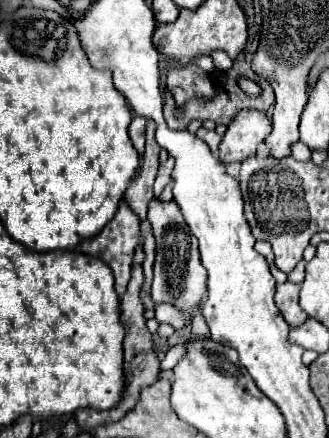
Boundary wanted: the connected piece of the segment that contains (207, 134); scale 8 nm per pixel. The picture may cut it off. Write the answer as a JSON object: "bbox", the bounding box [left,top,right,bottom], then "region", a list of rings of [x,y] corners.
{"bbox":[196,127,222,157],"region":[[[200,127],[200,129],[196,131],[196,137],[200,137],[202,141],[206,141],[206,143],[208,143],[208,147],[210,147],[210,151],[218,157],[218,145],[220,145],[222,137],[220,137],[216,131],[208,131],[208,129]]]}

